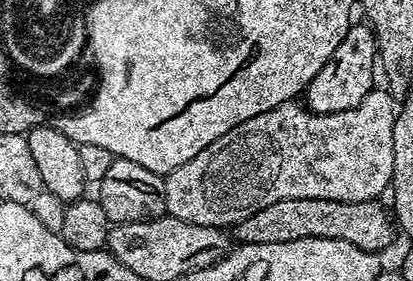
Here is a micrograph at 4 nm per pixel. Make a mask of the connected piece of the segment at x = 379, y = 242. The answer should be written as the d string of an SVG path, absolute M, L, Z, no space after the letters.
M281 199L281 203L269 203L269 207L261 207L257 215L249 215L249 219L234 226L233 237L245 245L289 243L310 237L341 239L353 243L353 247L379 255L391 241L391 229L393 233L392 216L379 204L378 200L349 203L333 199Z

